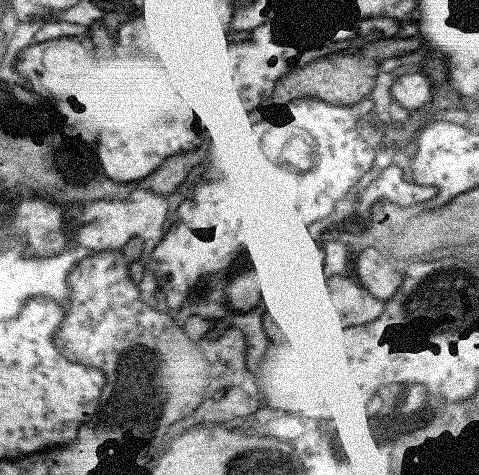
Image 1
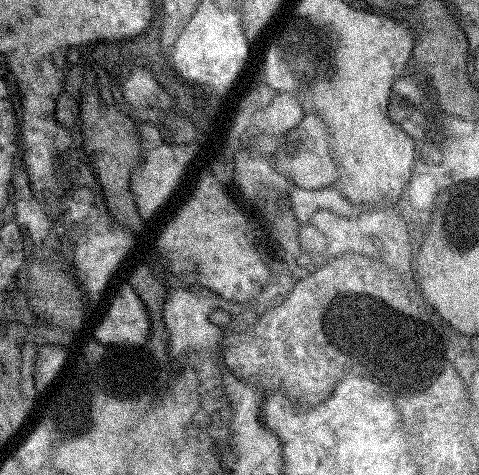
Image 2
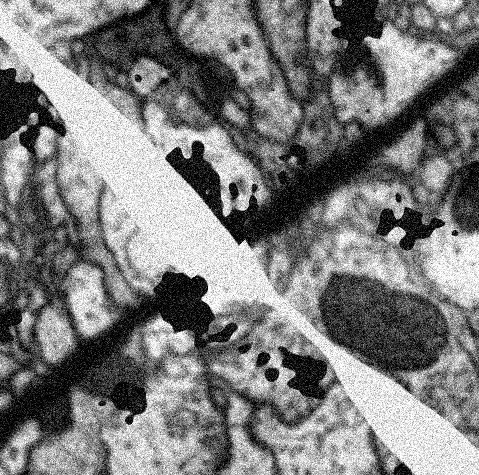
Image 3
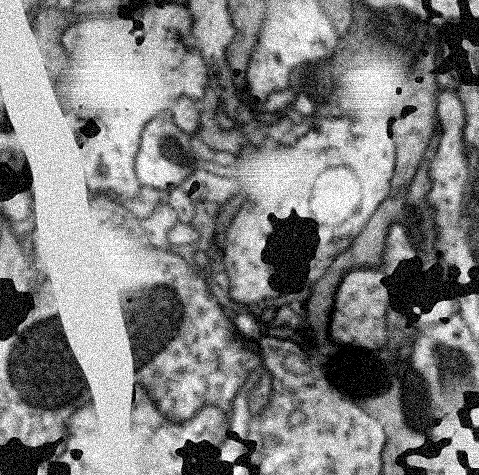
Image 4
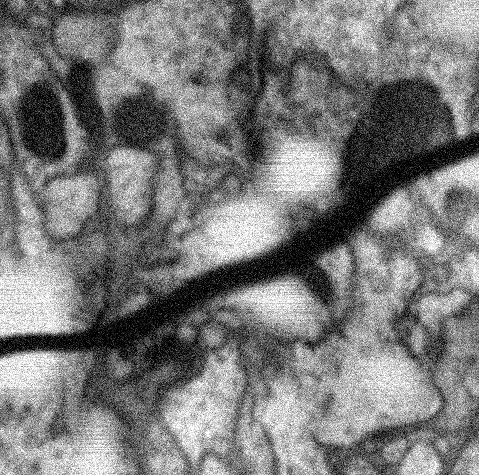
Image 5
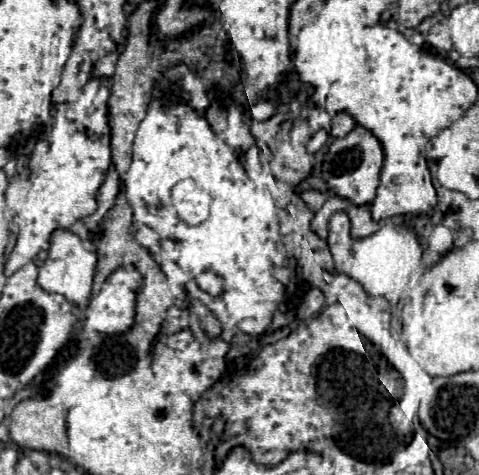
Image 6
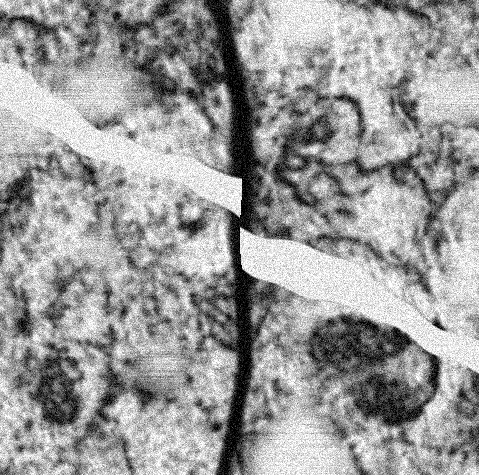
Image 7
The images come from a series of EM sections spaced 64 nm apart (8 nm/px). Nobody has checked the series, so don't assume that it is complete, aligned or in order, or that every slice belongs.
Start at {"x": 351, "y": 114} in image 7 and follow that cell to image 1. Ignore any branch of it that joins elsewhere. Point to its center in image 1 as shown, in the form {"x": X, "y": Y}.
{"x": 342, "y": 302}

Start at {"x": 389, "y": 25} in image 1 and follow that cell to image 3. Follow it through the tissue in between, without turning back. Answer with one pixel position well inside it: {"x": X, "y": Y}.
{"x": 46, "y": 143}

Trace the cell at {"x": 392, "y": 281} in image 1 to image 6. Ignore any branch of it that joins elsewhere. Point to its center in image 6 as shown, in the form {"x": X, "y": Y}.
{"x": 342, "y": 124}

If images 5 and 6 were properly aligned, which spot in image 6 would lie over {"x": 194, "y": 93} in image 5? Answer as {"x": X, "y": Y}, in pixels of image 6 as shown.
{"x": 160, "y": 399}

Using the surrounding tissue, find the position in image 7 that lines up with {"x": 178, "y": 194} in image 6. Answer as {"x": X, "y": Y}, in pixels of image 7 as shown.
{"x": 173, "y": 207}

